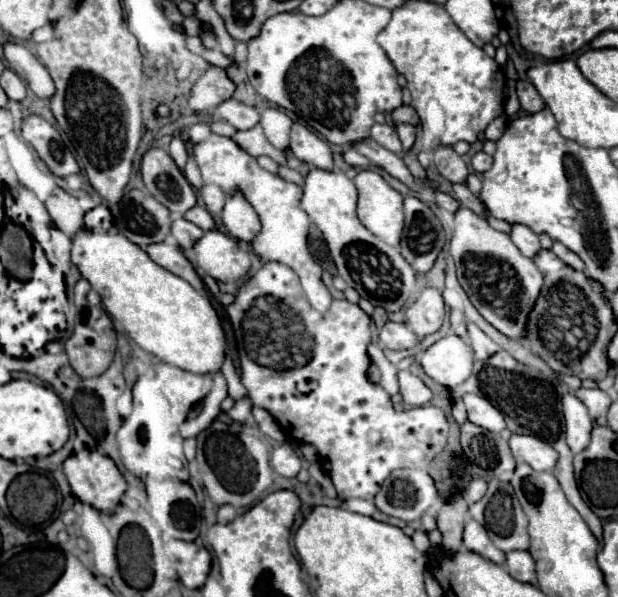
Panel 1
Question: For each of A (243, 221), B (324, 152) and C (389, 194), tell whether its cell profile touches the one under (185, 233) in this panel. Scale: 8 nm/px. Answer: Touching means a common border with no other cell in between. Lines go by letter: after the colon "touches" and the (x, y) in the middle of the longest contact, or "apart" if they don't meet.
A: apart
B: apart
C: apart

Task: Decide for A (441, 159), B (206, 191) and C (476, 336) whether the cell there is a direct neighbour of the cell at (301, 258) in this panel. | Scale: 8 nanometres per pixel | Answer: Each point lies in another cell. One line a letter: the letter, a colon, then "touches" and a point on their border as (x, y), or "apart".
A: apart
B: touches (217, 186)
C: apart

